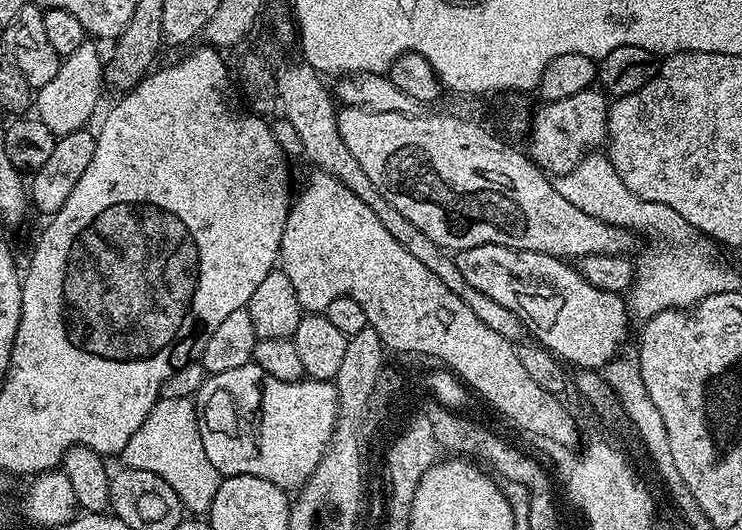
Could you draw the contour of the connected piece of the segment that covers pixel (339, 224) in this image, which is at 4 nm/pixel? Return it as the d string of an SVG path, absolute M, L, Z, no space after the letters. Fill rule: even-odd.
M319 170L310 172L308 181L304 184L304 189L301 192L299 189L298 195L292 201L292 208L289 210L286 218L286 230L282 230L282 242L280 243L280 254L278 257L279 271L284 272L286 278L290 278L291 284L294 285L294 294L298 294L298 302L301 309L308 314L323 314L326 306L330 306L330 302L334 302L334 298L342 298L343 296L354 298L354 302L358 302L358 306L362 306L362 310L366 314L368 327L376 331L378 338L384 343L385 349L392 352L395 352L397 348L423 349L423 352L435 352L437 356L443 356L444 359L448 360L448 363L453 364L453 367L460 369L460 372L464 373L464 376L471 380L472 384L480 388L485 396L488 396L489 400L495 401L495 411L497 413L501 413L508 420L513 420L518 427L525 428L528 432L533 432L534 435L539 436L541 441L545 442L547 438L551 437L554 440L572 444L572 441L582 434L581 429L576 426L575 418L568 413L568 408L563 404L563 399L560 396L555 396L546 390L542 390L542 386L538 386L538 382L531 380L528 371L522 367L522 362L518 358L516 350L510 350L513 341L506 338L498 338L495 330L494 334L492 334L492 330L486 330L482 322L476 322L474 318L470 318L470 316L474 315L468 314L470 310L462 310L466 314L456 314L454 310L460 308L460 304L456 304L456 299L459 298L458 294L454 294L425 263L418 262L418 259L414 258L414 255L410 254L406 247L402 246L402 243L398 242L386 230L385 226L382 226L382 222L378 220L377 215L370 210L369 206L366 206L352 190L348 190L338 178L331 177L330 174Z

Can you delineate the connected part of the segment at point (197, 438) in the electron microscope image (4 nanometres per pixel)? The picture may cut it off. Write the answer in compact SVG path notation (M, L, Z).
M193 397L157 400L146 422L142 422L138 430L134 430L134 438L130 438L130 442L124 447L122 459L128 463L125 465L131 471L158 474L162 482L170 482L170 490L178 494L189 513L207 513L208 507L214 502L214 494L218 494L222 477L218 470L214 470L210 458L206 458Z

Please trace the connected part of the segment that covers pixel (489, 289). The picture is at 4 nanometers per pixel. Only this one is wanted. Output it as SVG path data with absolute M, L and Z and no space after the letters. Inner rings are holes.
M487 244L455 253L454 259L470 286L506 306L510 314L518 314L530 336L532 332L531 339L565 365L574 364L578 370L600 370L619 353L616 351L628 332L630 321L625 297L590 286L590 282L561 257Z

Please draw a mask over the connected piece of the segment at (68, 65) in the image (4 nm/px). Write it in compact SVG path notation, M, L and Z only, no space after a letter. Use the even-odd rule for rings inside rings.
M86 42L74 50L74 54L63 57L58 74L54 74L51 82L46 82L34 96L34 112L57 138L66 134L74 134L85 127L88 119L96 112L96 103L100 100L100 88L104 84L105 61L100 60L97 45ZM93 44L93 45L92 45Z

